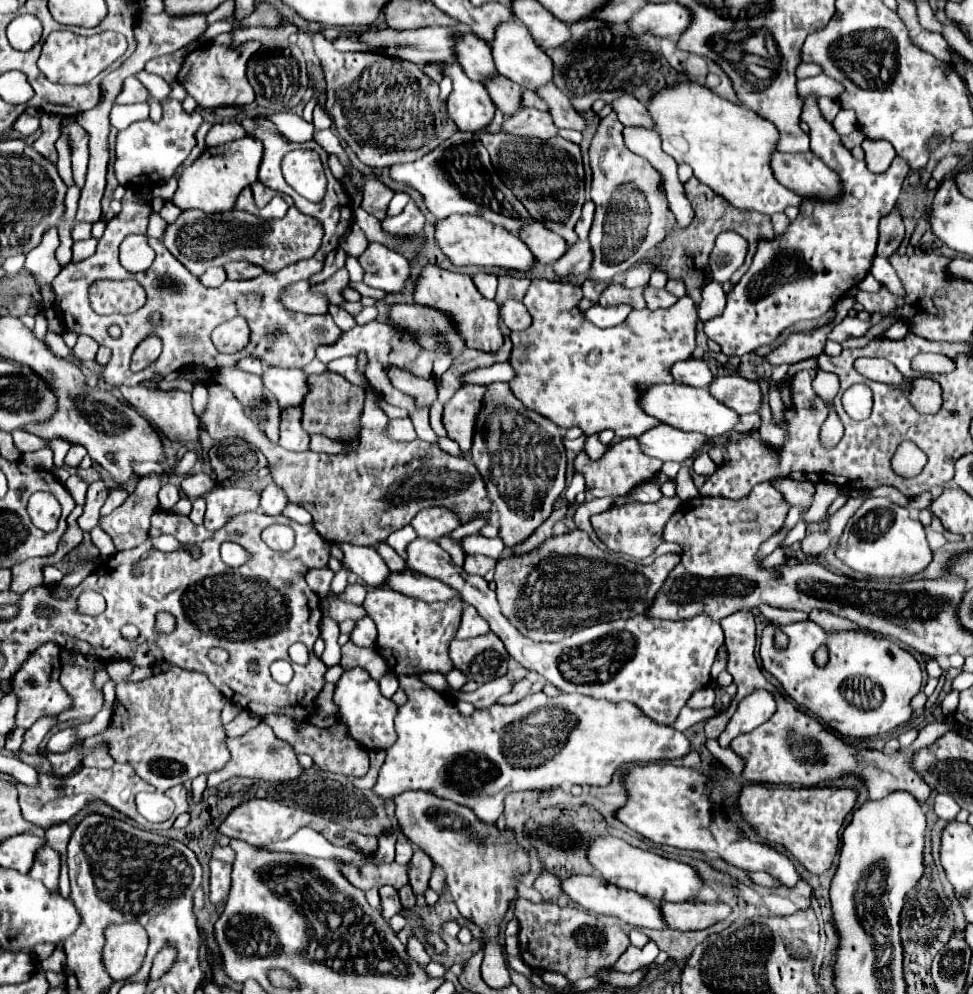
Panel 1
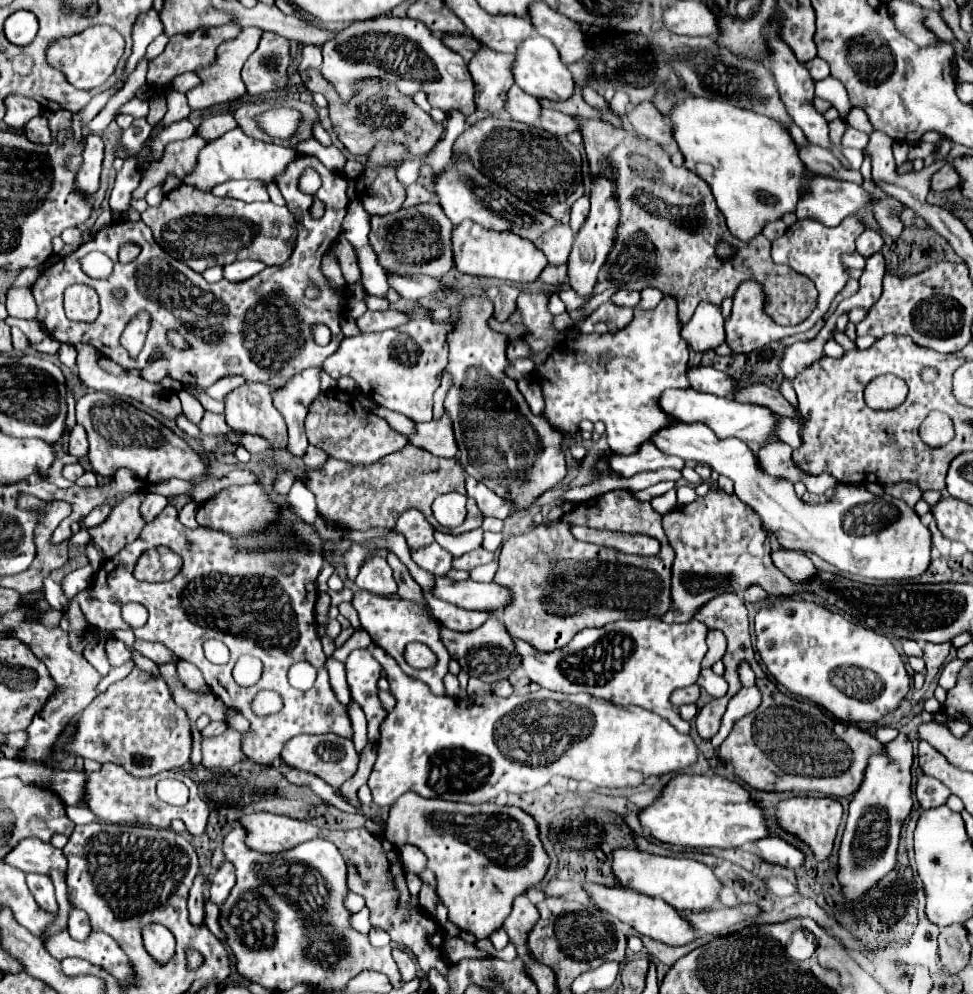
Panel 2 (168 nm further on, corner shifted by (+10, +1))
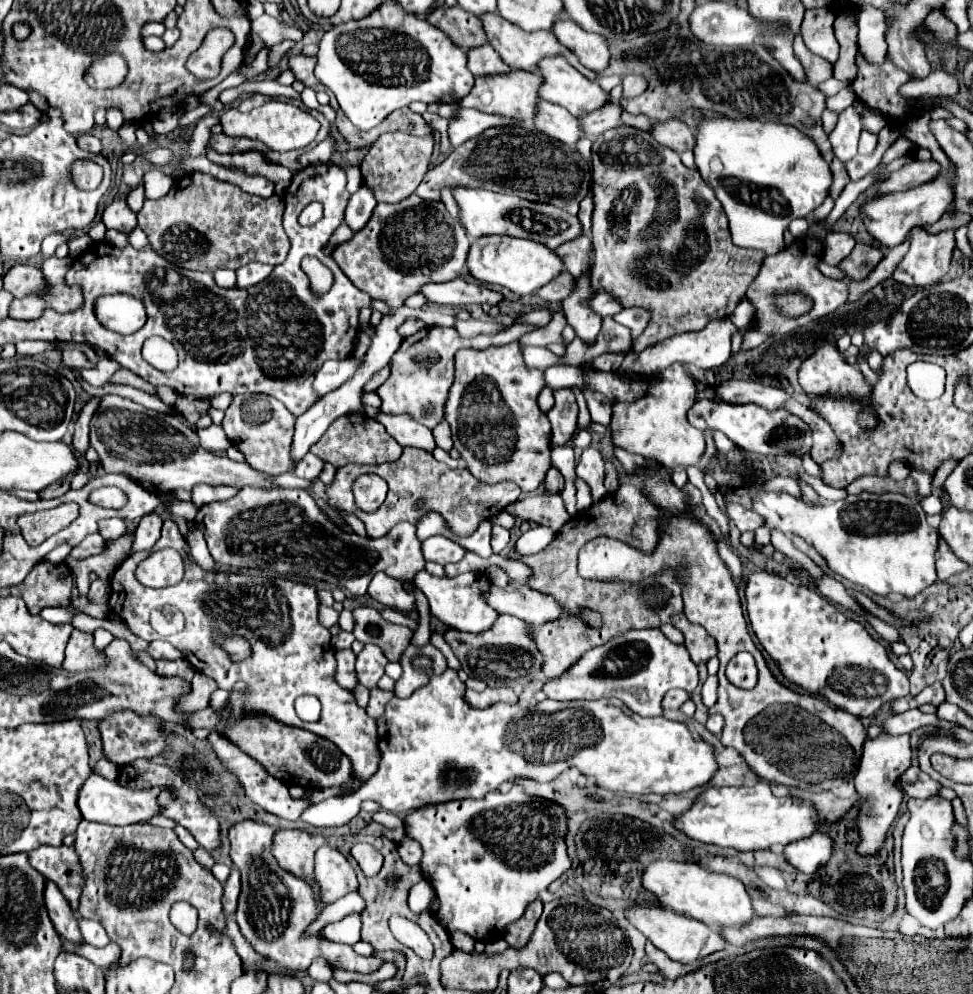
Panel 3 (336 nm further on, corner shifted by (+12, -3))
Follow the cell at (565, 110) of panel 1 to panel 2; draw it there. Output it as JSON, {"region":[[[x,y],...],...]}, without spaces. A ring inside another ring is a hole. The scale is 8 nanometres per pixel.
{"region":[[[583,120],[581,134],[595,176],[603,174],[603,160],[611,160],[617,168],[613,196],[619,202],[621,216],[613,250],[599,272],[595,292],[597,288],[601,292],[607,288],[657,288],[663,296],[677,300],[679,322],[685,324],[699,302],[721,306],[725,298],[733,298],[741,282],[753,278],[765,290],[765,312],[773,322],[795,326],[809,318],[817,304],[813,282],[791,268],[777,268],[771,260],[771,242],[763,234],[753,238],[751,244],[733,238],[725,226],[725,216],[717,210],[709,184],[685,166],[673,166],[663,146],[641,140],[635,132],[615,128],[605,120]],[[717,242],[729,242],[735,254],[727,260],[719,258],[715,254]]]}

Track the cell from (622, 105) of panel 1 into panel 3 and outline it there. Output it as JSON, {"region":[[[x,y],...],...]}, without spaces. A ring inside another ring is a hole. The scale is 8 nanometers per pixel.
{"region":[[[665,120],[665,122],[653,122],[649,134],[661,144],[675,152],[685,152],[693,148],[693,134],[689,128],[679,120]]]}

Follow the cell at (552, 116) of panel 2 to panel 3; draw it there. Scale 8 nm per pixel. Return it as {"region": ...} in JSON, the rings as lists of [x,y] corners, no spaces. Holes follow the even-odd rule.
{"region":[[[605,104],[589,114],[579,116],[579,124],[581,130],[587,138],[595,140],[599,134],[603,134],[605,130],[611,130],[615,126],[619,126],[619,114],[621,114],[621,106],[619,104]]]}

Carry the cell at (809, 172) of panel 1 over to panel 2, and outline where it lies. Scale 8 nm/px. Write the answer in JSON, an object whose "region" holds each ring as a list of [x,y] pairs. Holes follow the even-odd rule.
{"region":[[[815,176],[807,188],[809,194],[805,194],[805,198],[797,204],[797,218],[809,218],[821,222],[823,226],[837,226],[843,218],[873,204],[871,194],[845,180]]]}

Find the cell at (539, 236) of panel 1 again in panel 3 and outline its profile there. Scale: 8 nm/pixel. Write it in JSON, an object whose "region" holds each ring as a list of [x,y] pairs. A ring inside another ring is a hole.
{"region":[[[581,234],[569,242],[563,242],[559,248],[555,248],[555,254],[563,260],[563,266],[573,276],[585,274],[589,270],[589,254],[591,254],[591,240],[589,236]]]}

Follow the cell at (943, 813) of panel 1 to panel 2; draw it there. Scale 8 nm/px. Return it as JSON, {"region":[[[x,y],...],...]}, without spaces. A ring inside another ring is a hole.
{"region":[[[921,776],[917,780],[917,786],[915,786],[915,796],[921,804],[921,810],[927,810],[927,808],[935,808],[935,806],[941,806],[947,802],[949,798],[949,788],[939,782],[937,778],[931,778],[931,776]]]}

